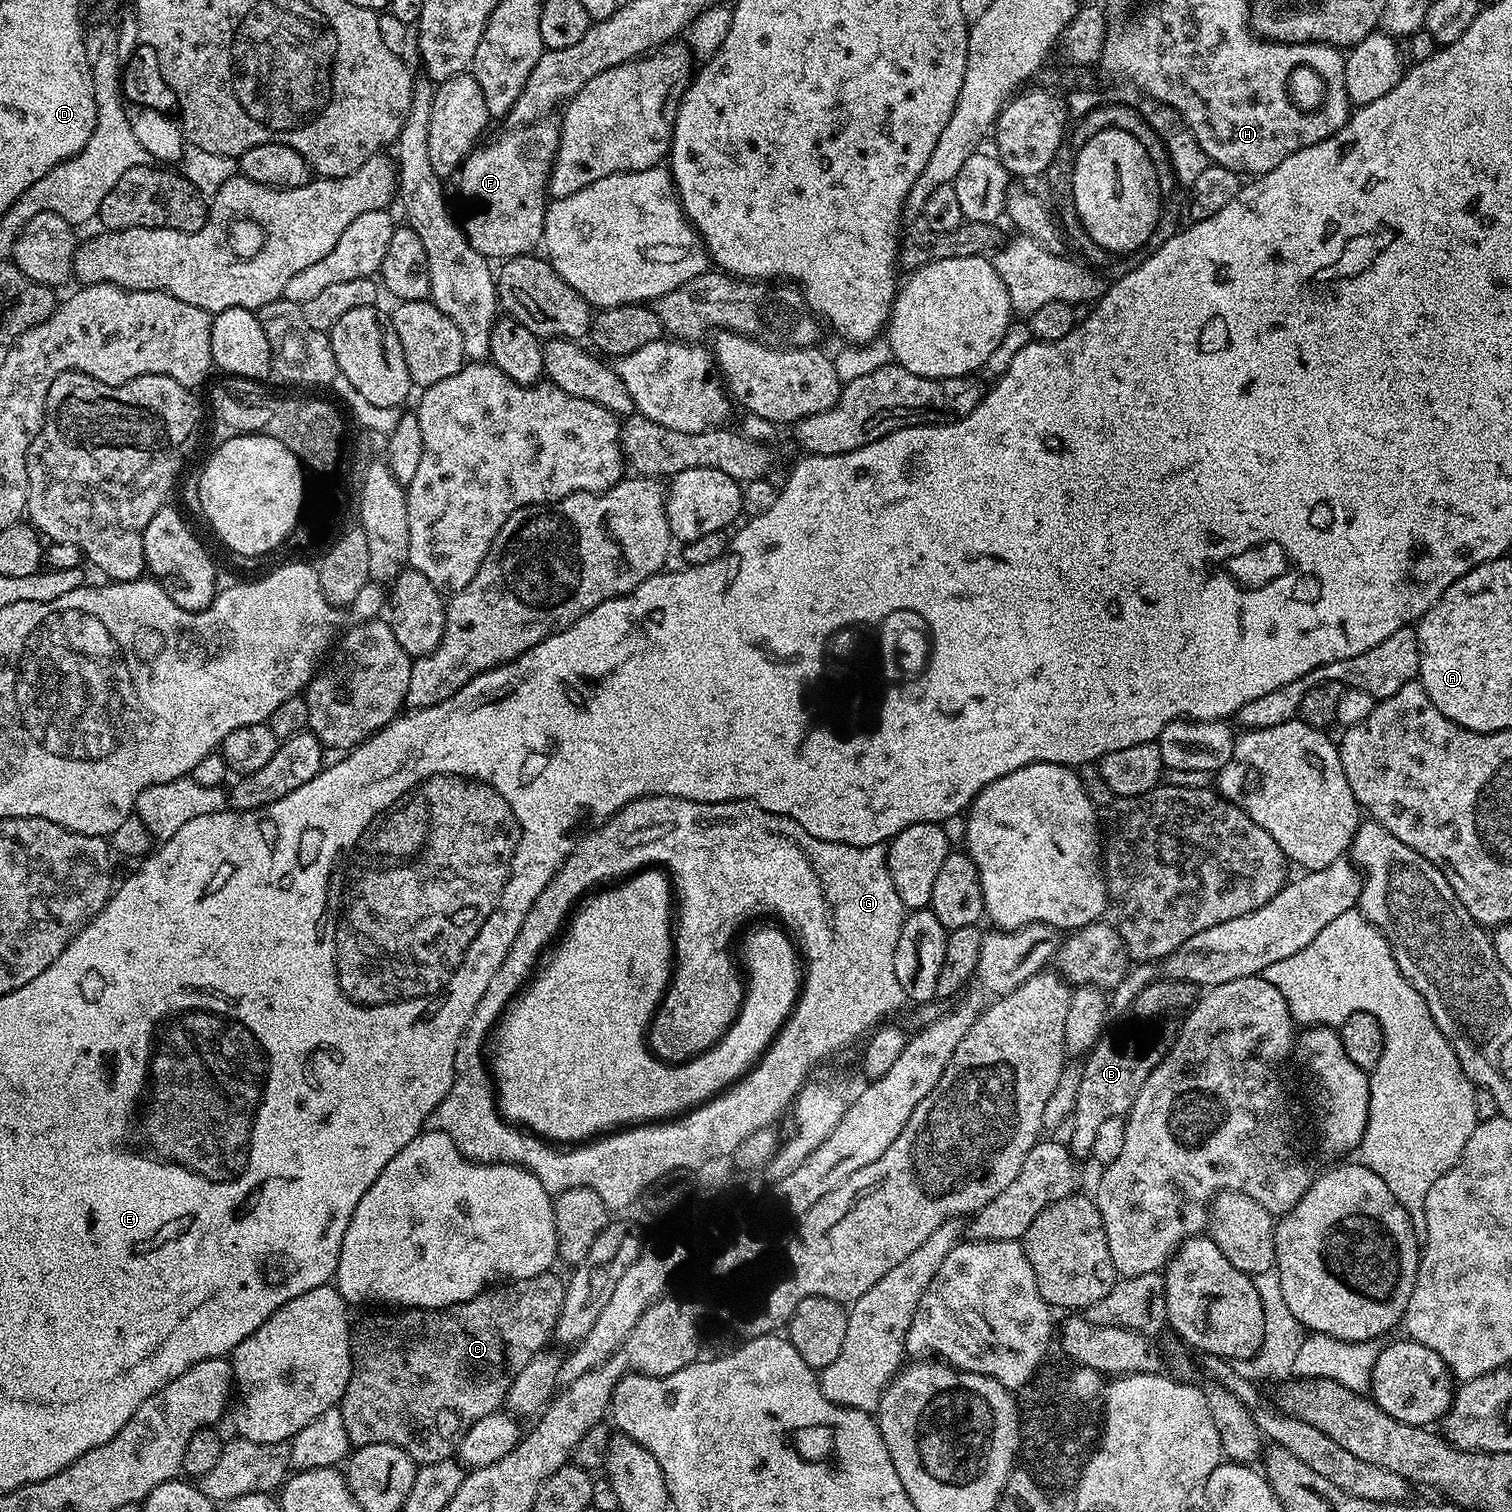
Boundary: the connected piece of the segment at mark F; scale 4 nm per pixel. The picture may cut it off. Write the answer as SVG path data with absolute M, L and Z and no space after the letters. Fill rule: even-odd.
M545 118L532 124L509 127L509 132L502 133L497 140L492 140L489 144L484 142L473 148L458 169L454 183L464 234L468 237L470 246L474 246L474 250L493 261L503 262L513 256L529 255L535 249L532 247L535 244L537 247L543 241L546 207L544 196L546 197L548 192L548 175L552 172L552 164L556 160L560 145L560 124L554 121L555 119Z

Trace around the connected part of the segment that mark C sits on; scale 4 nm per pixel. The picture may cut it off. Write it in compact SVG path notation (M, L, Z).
M549 1270L534 1278L522 1278L511 1282L501 1283L501 1288L489 1287L479 1292L461 1304L451 1304L445 1308L405 1308L403 1310L384 1310L381 1316L368 1316L365 1320L355 1321L351 1329L352 1337L352 1373L346 1386L343 1398L338 1405L342 1414L342 1422L346 1426L349 1445L362 1444L393 1444L405 1452L417 1465L433 1464L439 1460L447 1460L457 1451L460 1440L474 1426L479 1418L486 1418L503 1405L504 1395L508 1392L510 1382L534 1358L534 1354L545 1351L544 1343L553 1339L558 1314L562 1310L565 1281L555 1276L555 1271Z

